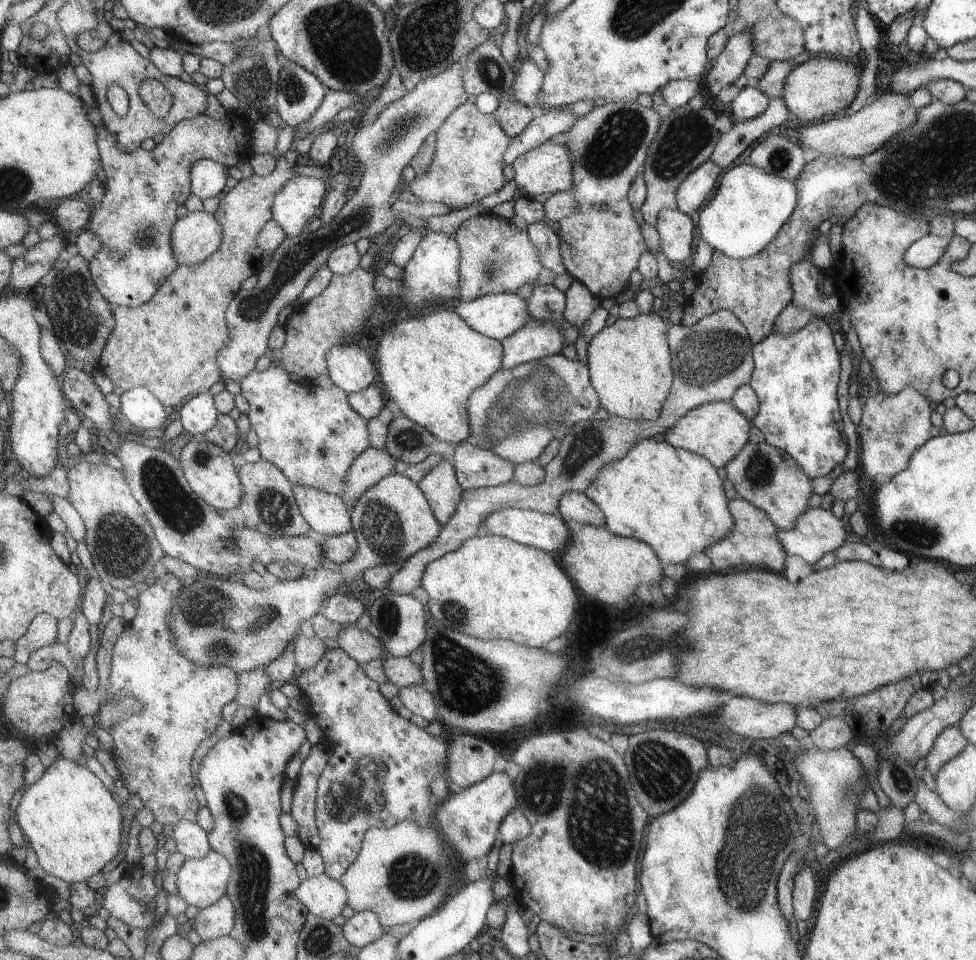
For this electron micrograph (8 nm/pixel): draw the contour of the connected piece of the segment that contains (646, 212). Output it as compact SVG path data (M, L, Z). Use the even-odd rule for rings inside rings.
M687 104L681 108L675 108L671 112L665 112L663 124L659 124L659 136L651 140L651 152L647 152L647 160L643 164L643 180L645 180L645 202L641 204L641 216L643 222L651 228L655 228L657 218L663 210L677 210L677 190L707 160L711 158L711 152L715 150L715 144L719 140L719 132L713 128L715 112L709 106L703 106L699 110L691 110Z

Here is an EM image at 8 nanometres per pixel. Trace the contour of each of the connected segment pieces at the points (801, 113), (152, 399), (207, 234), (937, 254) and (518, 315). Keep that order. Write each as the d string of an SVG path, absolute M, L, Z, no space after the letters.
M813 56L793 66L787 72L783 88L781 88L781 100L791 116L811 124L811 122L819 122L825 114L837 114L837 110L853 102L857 84L859 84L859 70L855 66L837 58Z
M131 388L121 396L125 418L139 430L159 430L169 424L167 408L149 388Z
M191 212L175 224L173 240L175 256L181 264L201 264L213 256L225 242L225 228L215 214Z
M927 234L923 238L919 238L917 242L913 242L903 256L903 262L907 262L907 266L923 270L929 268L933 264L939 264L939 260L943 258L943 254L947 252L951 240L949 238L941 238L935 234Z
M517 294L483 296L473 302L457 302L457 314L479 334L499 342L515 336L531 320L527 300Z

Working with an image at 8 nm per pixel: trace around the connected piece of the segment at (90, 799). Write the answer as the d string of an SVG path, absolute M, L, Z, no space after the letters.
M57 758L57 762L47 768L43 778L35 782L29 790L25 790L25 796L17 808L17 822L23 830L23 836L27 844L33 848L33 852L39 858L41 868L67 884L85 884L93 874L101 872L101 868L107 862L113 862L113 858L119 854L123 844L123 802L117 800L115 794L103 784L103 780L93 774L83 762Z

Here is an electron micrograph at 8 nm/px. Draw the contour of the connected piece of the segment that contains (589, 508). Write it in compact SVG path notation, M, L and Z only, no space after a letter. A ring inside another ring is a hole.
M567 492L561 498L559 514L573 526L589 524L589 526L605 528L605 524L607 524L603 510L599 510L599 506L595 502L591 502L591 498L587 498L587 494L583 494L583 492Z

